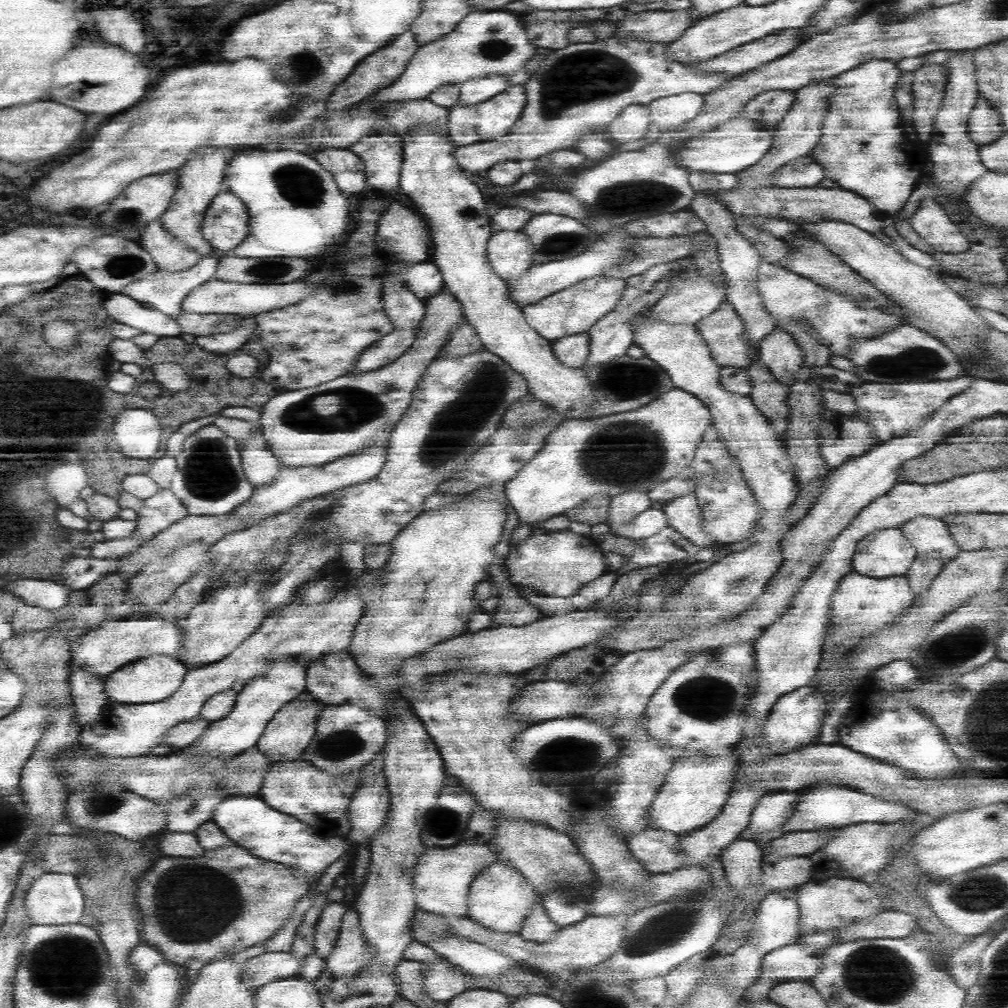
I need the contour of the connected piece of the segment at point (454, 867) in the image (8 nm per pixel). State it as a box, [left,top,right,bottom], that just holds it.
[414,842,498,918]

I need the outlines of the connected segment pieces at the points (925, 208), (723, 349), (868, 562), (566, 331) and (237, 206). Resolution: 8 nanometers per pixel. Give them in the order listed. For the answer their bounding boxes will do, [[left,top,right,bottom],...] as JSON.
[[910,196,970,254],[696,302,760,368],[854,528,918,578],[522,276,628,342],[200,190,250,252]]

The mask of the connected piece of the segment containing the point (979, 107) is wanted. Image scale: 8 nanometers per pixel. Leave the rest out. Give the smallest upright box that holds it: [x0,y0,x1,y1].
[968,98,1006,146]

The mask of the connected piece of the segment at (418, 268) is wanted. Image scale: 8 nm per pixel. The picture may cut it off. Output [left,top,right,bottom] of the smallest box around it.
[404,260,446,302]

